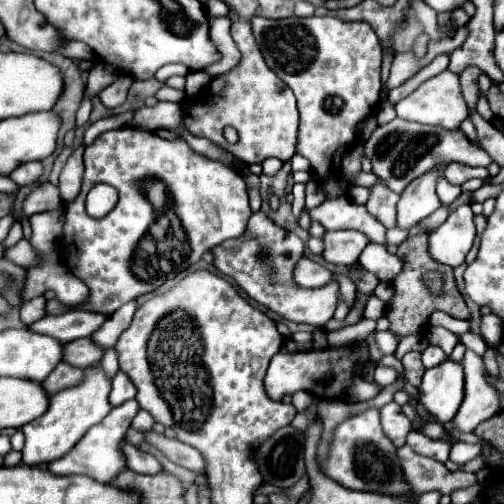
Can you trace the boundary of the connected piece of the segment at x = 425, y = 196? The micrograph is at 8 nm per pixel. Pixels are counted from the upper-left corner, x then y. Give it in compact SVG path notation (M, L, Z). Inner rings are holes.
M427 171L425 175L411 181L399 197L397 203L397 227L411 229L421 219L429 217L441 207L441 201L435 193L437 175L435 171Z

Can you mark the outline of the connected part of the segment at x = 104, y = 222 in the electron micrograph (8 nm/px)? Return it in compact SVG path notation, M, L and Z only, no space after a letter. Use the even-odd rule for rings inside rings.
M121 127L103 133L93 145L85 147L83 163L85 173L81 191L75 201L65 205L65 227L59 247L65 267L89 287L87 301L75 309L95 311L109 317L121 305L137 299L139 295L155 291L179 271L189 269L205 251L211 251L227 239L239 239L247 229L251 209L243 175L219 161L211 161L195 153L183 139L167 141L153 135L153 131ZM97 183L107 183L119 191L117 207L103 219L93 219L85 213L85 195ZM157 183L165 185L173 211L187 233L187 251L181 251L181 263L173 265L171 273L133 265L141 237L157 219L155 207L147 199L149 189Z

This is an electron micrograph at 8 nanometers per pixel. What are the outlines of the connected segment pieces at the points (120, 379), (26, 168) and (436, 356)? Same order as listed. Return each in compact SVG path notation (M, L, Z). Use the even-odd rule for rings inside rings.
M119 371L119 373L113 377L111 385L113 385L113 387L111 387L109 403L111 403L113 407L117 407L117 405L121 405L121 403L125 403L125 401L129 401L129 399L133 399L135 393L137 393L137 389L131 387L131 381L129 381L129 377L127 377L123 371Z
M39 161L33 163L23 163L19 165L9 177L19 185L19 187L31 187L39 183L39 177L43 175L43 165Z
M429 345L425 351L423 351L423 365L425 367L435 367L439 363L443 363L447 359L447 355L443 353L441 347L437 345Z

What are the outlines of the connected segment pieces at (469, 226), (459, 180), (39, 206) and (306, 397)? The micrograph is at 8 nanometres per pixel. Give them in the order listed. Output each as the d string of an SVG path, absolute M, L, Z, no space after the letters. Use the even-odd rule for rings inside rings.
M469 205L457 207L443 225L429 231L429 255L443 265L459 267L475 241L473 211Z
M449 163L445 169L445 179L451 185L463 185L467 179L483 177L483 167L469 167L463 163Z
M39 183L37 187L33 187L31 195L23 203L23 211L27 217L31 217L35 213L55 211L61 207L63 207L63 201L59 197L59 189L55 191L55 185L51 185L51 183Z
M299 391L299 393L295 393L293 395L293 407L297 409L297 413L303 413L303 411L307 411L311 405L315 405L315 399L313 399L313 395L311 393L307 393L307 391Z

